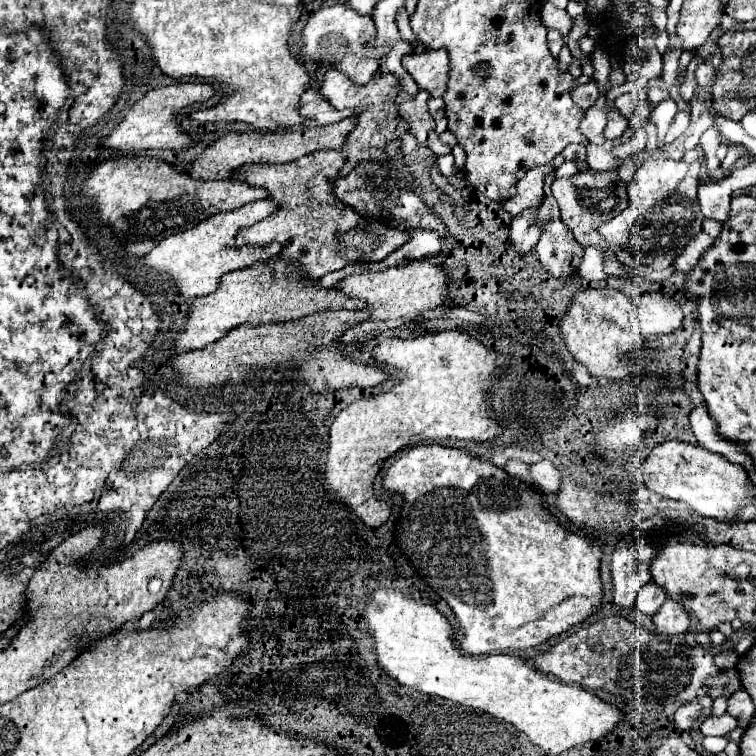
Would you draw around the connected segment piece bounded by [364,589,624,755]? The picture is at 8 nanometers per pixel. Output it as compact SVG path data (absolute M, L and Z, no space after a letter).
M376 589L372 593L372 597L368 599L364 617L368 623L368 631L374 637L378 665L392 679L396 679L398 683L408 685L420 693L444 697L454 703L474 707L474 709L490 713L494 717L506 719L508 723L516 725L522 733L526 733L530 737L530 741L534 745L542 747L548 755L560 755L586 741L596 741L600 737L606 737L624 719L624 711L620 711L618 707L602 701L600 697L596 697L594 693L590 693L578 685L568 685L556 677L548 677L546 673L540 673L540 669L536 669L532 663L528 663L522 657L462 655L454 643L454 629L444 615L440 615L430 605L418 605L408 597L402 597L402 593L398 593L394 589Z

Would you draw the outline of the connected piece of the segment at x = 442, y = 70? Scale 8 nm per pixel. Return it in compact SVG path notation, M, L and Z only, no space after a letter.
M446 49L410 53L402 59L402 65L418 83L418 87L426 89L432 97L444 95L448 83L448 71L450 71L450 57Z

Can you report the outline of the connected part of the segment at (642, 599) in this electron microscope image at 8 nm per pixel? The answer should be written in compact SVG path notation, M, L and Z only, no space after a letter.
M650 581L650 583L646 583L646 585L640 589L638 599L636 599L636 605L638 605L638 609L640 609L642 613L654 615L654 613L660 609L660 605L664 603L664 599L666 599L664 589Z

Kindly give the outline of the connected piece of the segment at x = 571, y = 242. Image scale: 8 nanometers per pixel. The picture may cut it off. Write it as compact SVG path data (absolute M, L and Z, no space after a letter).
M550 171L544 177L544 203L538 211L540 225L544 231L536 245L536 255L551 275L568 278L572 271L578 269L584 257L584 249L578 245L578 241L574 239L574 235L560 217L558 203L550 191L552 181L554 181L554 171Z

